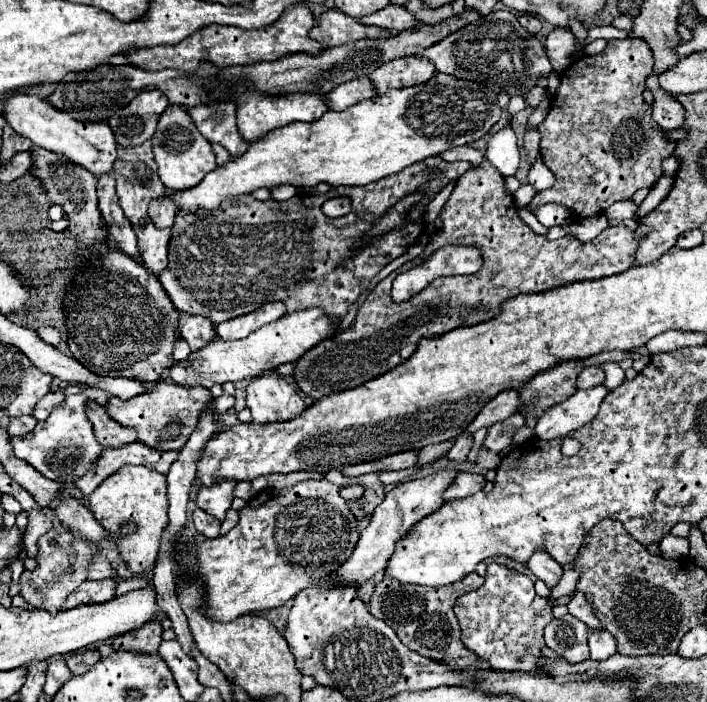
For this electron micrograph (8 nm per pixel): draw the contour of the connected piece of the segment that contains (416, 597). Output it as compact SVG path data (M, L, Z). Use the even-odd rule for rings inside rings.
M384 578L376 584L374 594L370 598L370 614L384 620L402 640L402 644L420 656L426 656L436 662L444 662L458 670L470 670L476 666L478 656L472 654L462 642L460 642L460 630L458 620L454 616L454 602L458 596L470 592L472 586L464 584L462 580L450 586L442 588L424 588L418 584L402 584L394 578Z

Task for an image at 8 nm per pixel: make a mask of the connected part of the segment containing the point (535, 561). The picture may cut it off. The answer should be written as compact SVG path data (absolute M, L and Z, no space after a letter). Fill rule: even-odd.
M536 550L536 554L528 560L528 568L548 588L556 586L558 580L562 578L562 572L564 572L556 560L552 560L552 558L548 558L548 554L544 554L544 550Z

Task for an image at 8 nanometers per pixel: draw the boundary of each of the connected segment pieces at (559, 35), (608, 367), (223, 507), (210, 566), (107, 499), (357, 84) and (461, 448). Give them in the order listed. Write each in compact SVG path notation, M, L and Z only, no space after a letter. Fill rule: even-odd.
M552 30L546 38L546 54L556 72L562 72L570 64L570 54L576 50L576 42L570 30Z
M606 362L604 372L606 372L606 386L610 392L624 382L624 370L616 362Z
M218 480L212 486L200 486L196 496L196 506L222 522L234 500L234 494L232 494L234 486L236 482L232 480Z
M306 480L292 488L268 488L260 492L240 510L240 522L226 536L218 536L214 540L208 540L202 534L196 536L198 564L192 574L200 576L206 586L204 612L212 620L230 622L244 614L282 606L300 590L324 580L334 570L338 570L338 566L342 566L358 542L360 534L356 528L358 520L350 512L348 502L340 496L340 486L328 480Z
M124 466L118 474L110 476L102 482L90 496L88 506L94 518L106 528L106 532L114 538L126 568L138 576L148 574L160 552L160 538L164 528L168 526L168 498L166 498L166 476L144 466ZM124 524L134 524L134 532L120 532Z
M360 76L356 80L344 82L338 88L334 88L328 94L328 106L330 106L330 110L346 110L348 106L352 106L356 102L374 98L374 96L376 96L376 90L372 86L370 76Z
M462 434L456 440L456 444L452 446L452 450L446 454L446 458L452 460L452 462L464 462L468 452L470 452L470 448L472 448L472 436L470 434Z

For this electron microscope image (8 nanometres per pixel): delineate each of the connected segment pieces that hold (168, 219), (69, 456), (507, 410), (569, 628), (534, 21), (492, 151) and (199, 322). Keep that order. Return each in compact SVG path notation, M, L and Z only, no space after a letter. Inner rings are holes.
M168 192L164 196L152 200L148 206L148 214L150 214L156 228L170 228L176 212L178 212L178 206L172 202Z
M84 394L66 396L64 402L56 410L52 410L52 414L44 422L38 422L30 434L12 438L16 458L28 462L42 476L54 482L76 482L78 478L82 478L102 454L102 446L94 436L92 422L86 416L86 402L88 398Z
M504 390L504 394L498 394L492 402L484 406L484 410L470 422L466 432L474 434L480 428L490 428L496 422L506 420L508 416L516 414L520 410L520 396L516 390Z
M566 614L564 618L554 620L544 628L546 646L570 664L578 664L590 658L586 638L588 626L584 626L584 622L580 622L572 614Z
M520 14L518 20L520 20L520 24L522 24L530 34L534 34L534 36L536 36L536 34L540 32L540 28L542 28L540 18L536 18L536 16L532 16L532 14Z
M502 128L490 138L486 158L502 172L502 176L516 174L520 156L518 156L518 144L512 128Z
M180 314L180 334L188 342L192 352L202 350L206 344L216 340L214 324L204 316L190 316Z

